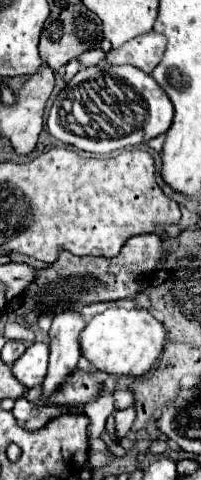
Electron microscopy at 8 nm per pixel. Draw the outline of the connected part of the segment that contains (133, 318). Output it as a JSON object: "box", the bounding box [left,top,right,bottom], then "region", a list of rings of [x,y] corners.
{"box":[79,309,165,375],"region":[[[107,309],[105,313],[95,315],[79,337],[83,357],[99,371],[111,375],[145,375],[161,355],[165,343],[163,325],[145,309]]]}

